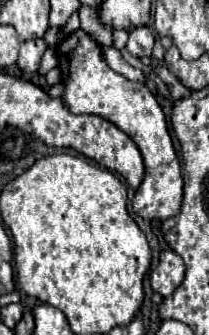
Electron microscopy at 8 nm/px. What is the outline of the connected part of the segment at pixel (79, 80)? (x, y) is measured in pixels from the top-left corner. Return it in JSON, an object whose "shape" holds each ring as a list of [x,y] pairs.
{"shape":[[[84,30],[72,32],[58,48],[58,68],[62,70],[62,82],[66,86],[62,100],[74,114],[96,114],[112,124],[116,124],[122,132],[126,132],[144,156],[146,174],[136,190],[132,200],[132,208],[144,220],[166,220],[176,216],[182,208],[182,174],[180,164],[172,146],[172,138],[168,134],[166,118],[152,96],[152,92],[142,82],[130,82],[124,76],[116,74],[108,68],[108,64],[100,58],[100,46],[96,40],[88,36]]]}

